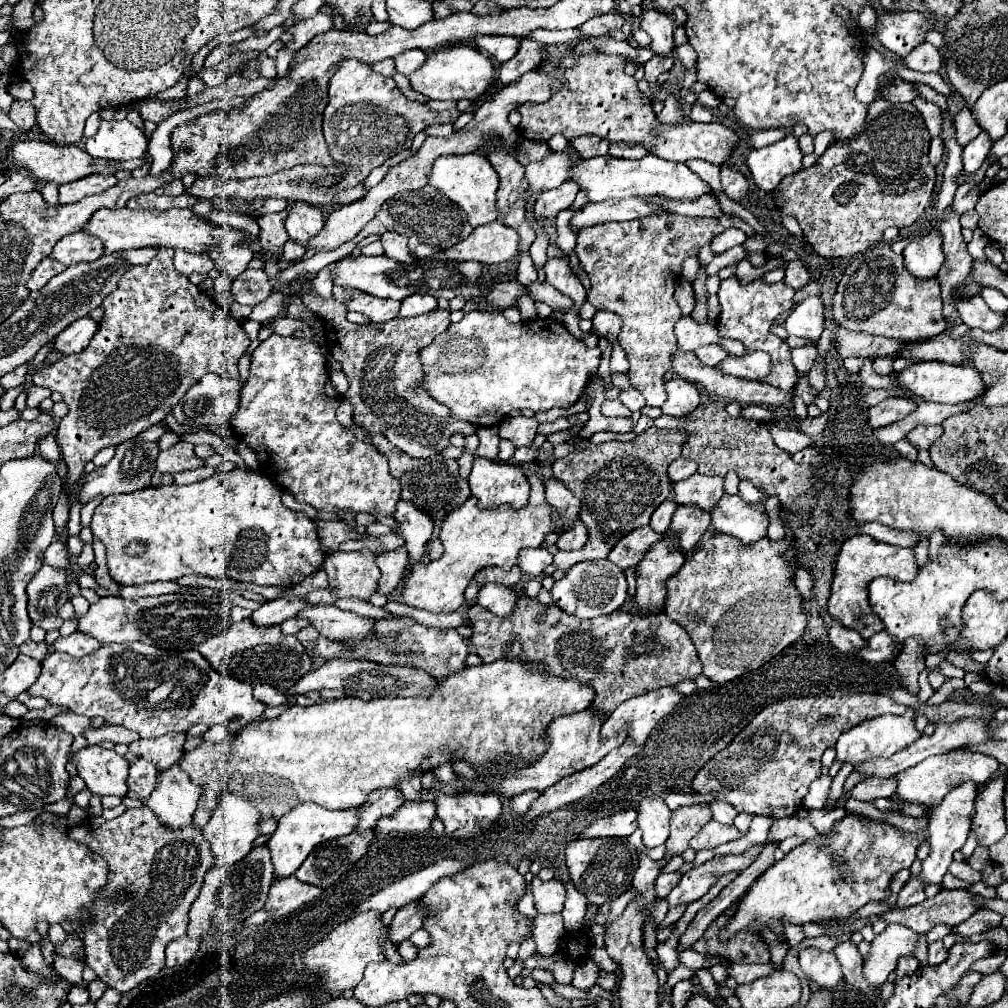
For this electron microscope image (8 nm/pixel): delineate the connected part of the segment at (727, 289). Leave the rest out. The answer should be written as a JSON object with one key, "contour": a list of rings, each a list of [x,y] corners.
{"contour":[[[730,276],[730,278],[722,280],[720,290],[718,290],[718,298],[720,298],[718,330],[720,330],[720,336],[740,340],[746,346],[748,352],[756,352],[756,350],[768,352],[770,358],[772,358],[772,372],[764,382],[768,382],[772,386],[778,386],[782,390],[792,390],[794,388],[798,372],[796,372],[796,368],[792,364],[792,358],[790,358],[790,346],[786,344],[786,340],[774,336],[770,332],[770,326],[782,312],[792,308],[792,296],[794,296],[794,290],[784,286],[784,282],[764,284],[762,278],[742,286],[734,276]]]}

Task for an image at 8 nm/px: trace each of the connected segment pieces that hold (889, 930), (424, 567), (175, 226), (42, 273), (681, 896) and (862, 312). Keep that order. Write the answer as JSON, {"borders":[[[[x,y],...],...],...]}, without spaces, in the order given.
{"borders":[[[[888,924],[870,944],[870,954],[864,962],[864,978],[870,986],[886,982],[888,974],[896,968],[900,956],[910,956],[918,944],[918,932],[906,926]]],[[[531,475],[528,482],[532,492],[526,508],[512,510],[508,504],[498,508],[478,508],[478,500],[470,496],[460,508],[450,512],[440,530],[440,542],[444,546],[442,558],[428,564],[414,564],[402,592],[404,602],[430,612],[454,612],[464,602],[464,590],[480,568],[500,566],[510,570],[522,548],[542,546],[546,534],[554,532],[562,520],[558,520],[558,514],[550,508],[550,504],[546,504],[544,484],[538,477]]],[[[102,208],[94,212],[94,216],[86,222],[86,228],[92,236],[98,236],[104,242],[104,254],[112,254],[116,250],[132,250],[144,246],[164,246],[164,248],[184,248],[188,252],[204,252],[208,246],[216,244],[238,244],[244,242],[246,236],[240,230],[220,228],[214,224],[206,224],[188,208],[170,208],[170,210],[108,210]]],[[[46,258],[46,260],[42,260],[42,262],[36,266],[36,270],[34,270],[34,274],[32,274],[32,278],[28,280],[26,286],[28,286],[32,292],[36,292],[38,288],[46,286],[46,282],[48,282],[52,276],[60,274],[62,270],[64,270],[62,264],[58,264],[58,262],[52,260],[52,258]]],[[[766,840],[766,842],[750,846],[742,854],[716,856],[716,858],[704,862],[702,866],[688,870],[682,876],[682,880],[678,882],[678,886],[668,894],[670,908],[676,906],[676,904],[684,904],[684,902],[690,904],[694,900],[700,900],[718,882],[720,876],[724,876],[728,872],[742,872],[742,870],[746,870],[754,862],[754,858],[758,858],[758,852],[762,852],[762,848],[766,844],[776,844],[776,842],[774,840],[770,840],[770,842]]],[[[888,244],[874,246],[874,248],[866,250],[864,254],[858,254],[850,262],[850,266],[842,274],[842,280],[838,282],[836,294],[832,296],[832,316],[840,326],[844,326],[848,330],[886,336],[886,338],[898,338],[898,340],[926,340],[926,338],[934,338],[946,330],[938,280],[936,278],[918,280],[918,278],[910,276],[910,272],[904,266],[902,254],[894,254]]]]}

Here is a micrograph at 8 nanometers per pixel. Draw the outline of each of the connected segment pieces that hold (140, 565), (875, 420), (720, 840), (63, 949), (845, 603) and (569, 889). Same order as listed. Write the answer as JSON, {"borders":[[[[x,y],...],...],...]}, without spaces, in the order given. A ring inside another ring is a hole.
{"borders":[[[[236,468],[228,474],[216,472],[208,480],[188,486],[150,486],[130,494],[108,496],[94,510],[90,530],[94,538],[98,538],[106,546],[106,564],[110,576],[124,586],[156,580],[178,580],[188,574],[210,578],[226,576],[260,586],[292,586],[322,568],[324,552],[320,548],[314,522],[304,514],[290,512],[282,504],[280,494],[280,488],[276,488],[266,476],[252,470]],[[134,538],[142,538],[148,542],[148,550],[142,556],[124,554],[124,546]]],[[[886,398],[880,404],[868,408],[868,422],[872,428],[880,428],[892,422],[904,419],[916,408],[914,400],[904,398]]],[[[710,820],[698,832],[698,836],[692,838],[690,848],[694,848],[698,852],[702,848],[716,848],[716,846],[730,842],[730,840],[736,840],[736,838],[740,838],[740,832],[736,830],[736,826],[728,826],[728,824],[720,824],[716,820]]],[[[66,936],[66,942],[62,946],[56,946],[56,954],[62,956],[76,956],[76,958],[84,958],[84,950],[82,950],[82,942],[78,940],[78,936]]],[[[852,536],[848,538],[834,564],[834,580],[828,598],[828,612],[832,618],[840,620],[846,628],[854,628],[862,638],[870,638],[874,632],[882,630],[882,622],[874,612],[868,612],[868,584],[878,578],[888,576],[894,580],[914,580],[918,576],[918,564],[914,558],[914,550],[910,548],[894,548],[884,542],[876,542],[870,536]]],[[[564,882],[564,888],[566,888],[566,904],[564,904],[564,910],[562,910],[562,918],[564,918],[566,930],[576,932],[576,928],[580,930],[582,924],[584,924],[588,900],[582,894],[576,892],[572,882]]]]}

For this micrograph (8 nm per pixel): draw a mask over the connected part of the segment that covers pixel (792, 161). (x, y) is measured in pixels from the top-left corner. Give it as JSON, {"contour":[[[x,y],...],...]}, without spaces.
{"contour":[[[788,134],[786,138],[770,146],[752,150],[746,158],[746,164],[752,172],[756,186],[772,192],[784,176],[802,170],[802,156],[804,154],[798,148],[798,140]]]}

